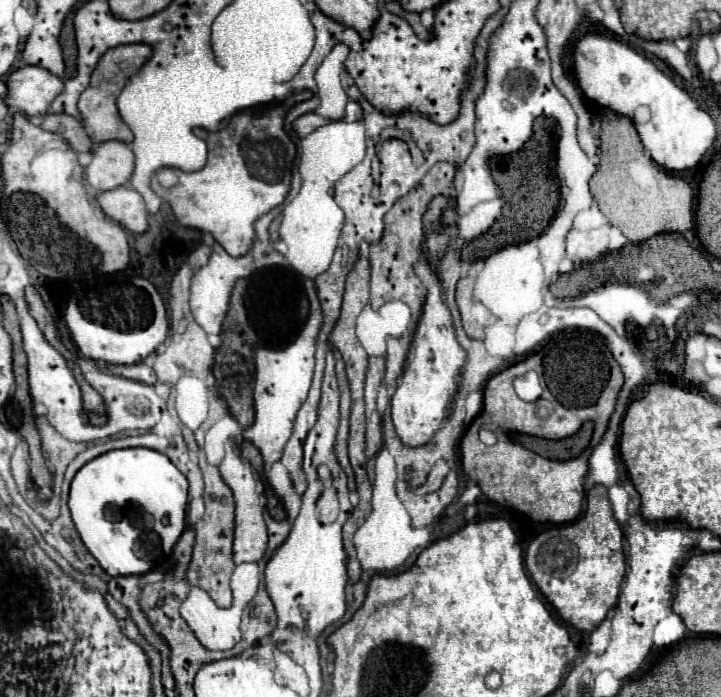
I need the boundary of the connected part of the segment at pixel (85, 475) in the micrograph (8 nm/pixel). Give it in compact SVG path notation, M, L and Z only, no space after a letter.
M147 447L115 449L91 459L77 471L71 483L69 511L85 547L111 577L145 575L161 569L163 563L169 561L171 549L185 529L187 489L189 483L185 475L167 459L167 455Z

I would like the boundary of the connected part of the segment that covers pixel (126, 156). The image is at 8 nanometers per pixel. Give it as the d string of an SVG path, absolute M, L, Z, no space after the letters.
M101 143L93 153L93 161L85 169L85 179L99 191L115 189L131 179L133 165L135 155L127 143Z

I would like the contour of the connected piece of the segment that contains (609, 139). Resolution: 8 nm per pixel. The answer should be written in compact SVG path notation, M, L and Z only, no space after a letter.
M615 117L601 125L601 147L599 147L599 167L591 177L591 195L599 205L599 211L623 231L631 243L647 241L659 233L685 233L693 229L693 189L683 179L669 177L653 165L651 155L643 149L643 143L633 127L633 121L627 117Z

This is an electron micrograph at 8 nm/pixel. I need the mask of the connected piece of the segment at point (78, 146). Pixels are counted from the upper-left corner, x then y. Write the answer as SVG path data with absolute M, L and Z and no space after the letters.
M63 113L61 115L45 115L41 127L45 131L53 131L53 133L63 135L77 153L85 153L85 151L93 149L93 141L85 133L83 123L71 115L63 115Z

